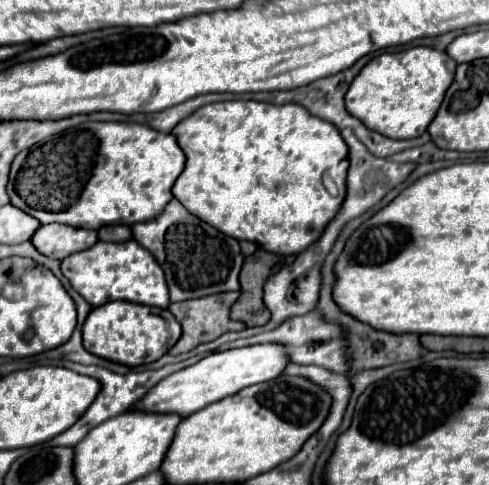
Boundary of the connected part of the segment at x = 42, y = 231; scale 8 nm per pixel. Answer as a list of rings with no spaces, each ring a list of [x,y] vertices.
[[[62,223],[42,225],[32,235],[32,245],[46,257],[66,259],[72,253],[84,251],[98,241],[98,233],[92,229],[78,229]]]

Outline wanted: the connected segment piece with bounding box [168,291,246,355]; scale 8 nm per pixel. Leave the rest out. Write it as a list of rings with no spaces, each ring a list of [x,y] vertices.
[[[238,291],[234,293],[220,293],[220,295],[208,295],[204,299],[190,299],[184,303],[172,303],[168,309],[172,311],[172,315],[176,317],[176,321],[182,325],[182,337],[178,339],[178,343],[168,351],[170,355],[180,355],[180,353],[188,353],[194,347],[202,345],[202,343],[210,343],[214,339],[218,339],[220,335],[228,333],[228,331],[242,331],[246,329],[244,323],[240,321],[232,321],[230,319],[230,307],[236,303],[238,299]]]

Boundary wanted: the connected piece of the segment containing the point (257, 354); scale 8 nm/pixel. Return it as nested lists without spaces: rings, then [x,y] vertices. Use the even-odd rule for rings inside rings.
[[[262,343],[262,345],[242,347],[242,349],[210,353],[198,363],[162,379],[152,391],[148,391],[148,395],[144,395],[144,401],[140,401],[136,407],[144,411],[184,413],[188,417],[196,409],[202,409],[232,393],[238,393],[244,387],[282,375],[286,365],[288,365],[288,359],[284,359],[284,351],[280,351],[280,347],[276,347],[274,343]]]

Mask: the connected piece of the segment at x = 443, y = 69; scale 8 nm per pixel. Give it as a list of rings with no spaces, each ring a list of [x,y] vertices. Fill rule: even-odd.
[[[410,47],[398,53],[382,53],[370,59],[344,95],[346,111],[368,129],[392,137],[412,139],[422,135],[434,119],[456,71],[456,61],[430,47]]]

